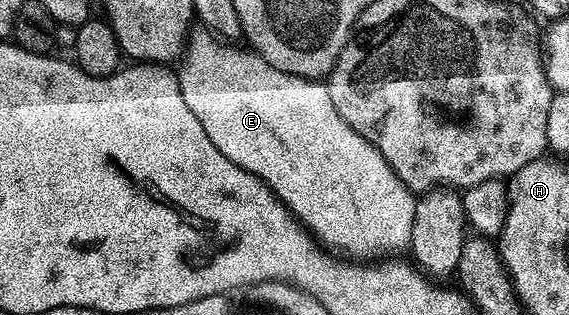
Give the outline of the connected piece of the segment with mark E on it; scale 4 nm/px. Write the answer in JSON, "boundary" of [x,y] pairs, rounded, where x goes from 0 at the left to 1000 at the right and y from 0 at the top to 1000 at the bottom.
{"boundary":[[[343,108],[332,127],[330,152],[316,200],[320,225],[316,222],[313,238],[313,267],[327,298],[330,346],[337,346],[337,359],[344,359],[344,384],[351,384],[351,397],[359,397],[359,422],[366,422],[373,460],[380,460],[380,473],[387,473],[387,486],[394,486],[394,498],[401,498],[401,511],[422,524],[422,537],[436,537],[436,549],[443,549],[467,578],[482,603],[485,629],[515,676],[517,692],[552,749],[568,787],[578,790],[582,800],[596,797],[596,803],[587,800],[596,813],[617,810],[622,822],[661,822],[657,829],[670,825],[673,816],[698,813],[692,810],[698,797],[712,800],[721,781],[724,752],[729,610],[719,606],[703,575],[703,562],[696,562],[696,549],[685,533],[682,511],[675,511],[670,486],[647,444],[636,441],[633,422],[626,422],[619,410],[619,397],[612,397],[612,384],[605,384],[605,371],[598,371],[598,359],[591,359],[591,333],[583,333],[578,273],[555,251],[529,251],[518,238],[499,232],[492,219],[471,206],[471,194],[464,194],[455,175],[446,171],[445,159],[422,162],[415,152],[418,146],[402,143],[374,108],[353,108]]]}

